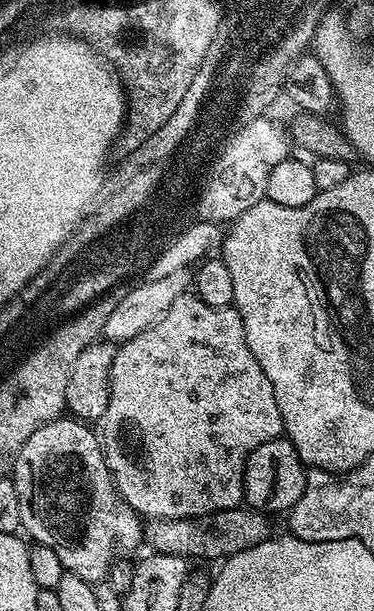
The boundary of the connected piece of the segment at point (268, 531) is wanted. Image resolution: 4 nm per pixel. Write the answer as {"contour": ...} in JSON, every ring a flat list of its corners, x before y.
{"contour":[[250,507,226,509,185,519,156,517,144,524,143,540,148,546,151,544,150,548,157,553,168,553,188,559,200,557,203,561,219,563,241,551,249,551,249,547,257,547,257,543,272,536,273,529,267,521,270,521,268,514,258,513]]}

